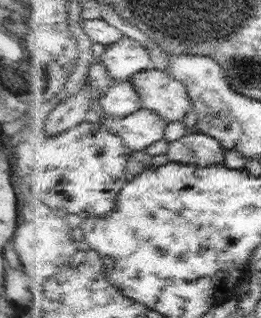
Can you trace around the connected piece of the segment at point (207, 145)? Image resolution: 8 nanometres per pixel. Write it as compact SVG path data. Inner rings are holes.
M203 132L190 133L172 144L168 156L173 162L197 163L199 166L210 167L225 164L227 150L218 138Z

